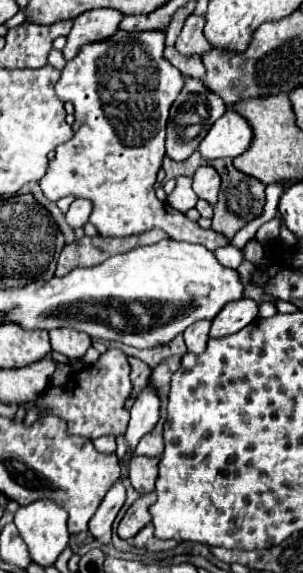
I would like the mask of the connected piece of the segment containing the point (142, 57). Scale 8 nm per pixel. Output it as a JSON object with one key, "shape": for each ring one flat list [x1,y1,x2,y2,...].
{"shape":[[118,29,112,37,104,41,82,45,78,55,66,63,54,89,58,99,72,101,76,109,74,113,76,121,72,125,74,137,56,149,54,159,48,163,48,171,40,181,40,189,50,201,58,201,66,195,72,195,76,199,88,199,92,203,90,223,102,237,130,237,158,227,166,231,168,237,174,241,200,243,206,249,216,251,218,247,230,245,230,239,214,229,202,229,196,221,190,221,184,213,160,201,154,193,156,175,166,155,164,141,166,141,168,111,184,85,182,73,162,55,164,43,166,43,164,29,132,31,132,33]]}

